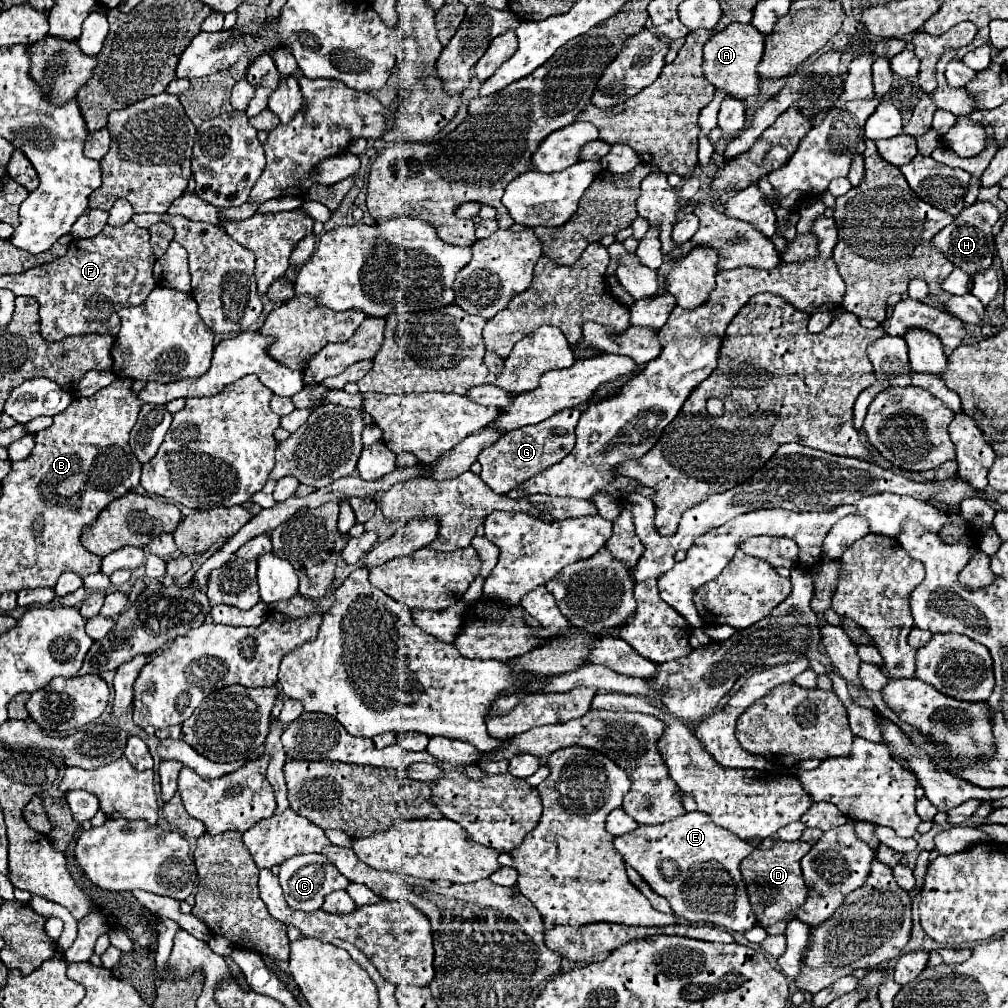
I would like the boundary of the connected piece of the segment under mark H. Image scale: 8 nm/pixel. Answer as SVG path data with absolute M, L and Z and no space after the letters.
M976 201L970 207L964 207L962 213L948 225L944 227L940 233L934 235L932 245L958 269L962 269L964 273L968 273L970 277L974 277L978 271L984 271L992 265L994 259L994 235L992 235L992 227L996 225L996 221L1000 219L998 209L994 209L994 205L986 203L986 201Z

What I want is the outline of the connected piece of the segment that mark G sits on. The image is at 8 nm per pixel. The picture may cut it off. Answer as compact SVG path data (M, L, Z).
M564 409L542 423L526 425L526 427L504 433L496 441L496 445L486 447L478 455L478 461L482 465L482 473L480 473L482 481L494 493L510 493L512 489L520 487L530 477L542 473L550 465L562 461L574 449L574 443L576 443L574 427L578 423L578 417L580 417L578 409Z

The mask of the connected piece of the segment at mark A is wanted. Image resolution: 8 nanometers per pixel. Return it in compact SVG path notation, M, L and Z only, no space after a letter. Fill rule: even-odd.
M734 23L728 25L724 31L716 31L712 39L704 45L704 77L716 87L724 89L734 99L748 99L760 93L760 75L758 75L758 61L764 53L764 35L754 29L752 25Z

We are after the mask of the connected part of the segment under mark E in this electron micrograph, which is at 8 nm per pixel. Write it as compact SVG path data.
M690 811L660 825L638 825L632 833L614 837L614 849L658 895L668 899L678 917L714 923L736 933L746 933L756 925L740 873L740 861L754 851L754 845L714 825L706 813Z

